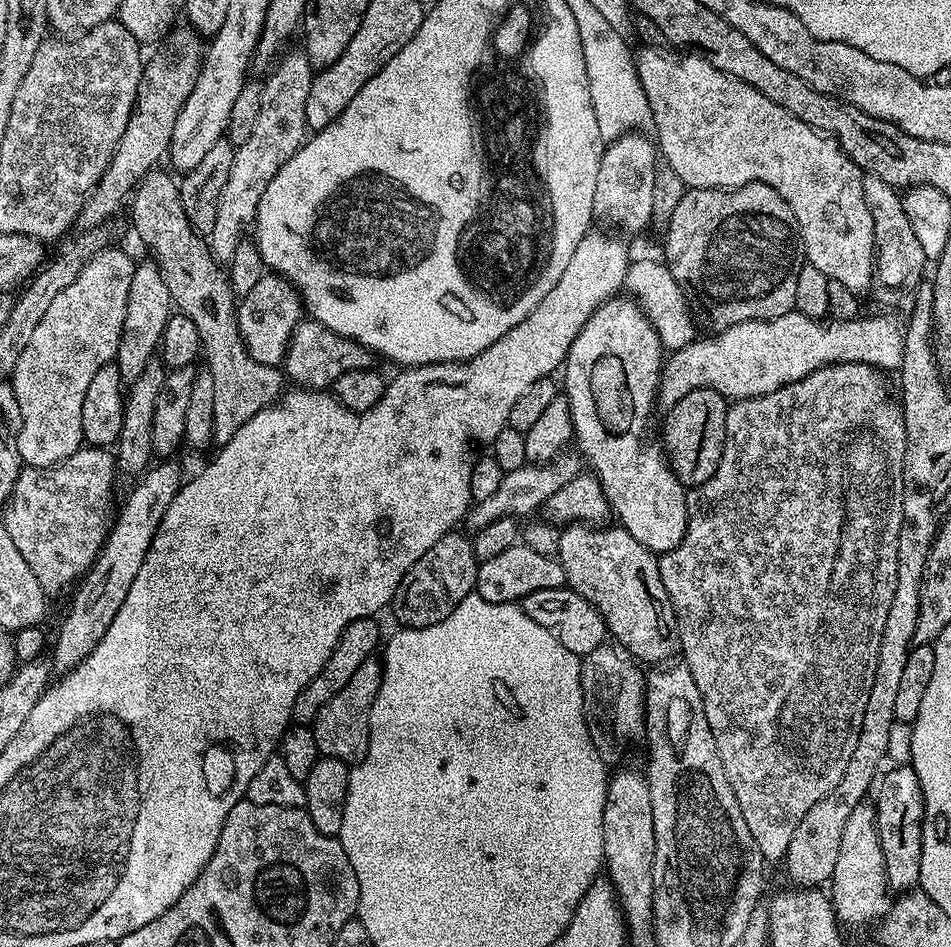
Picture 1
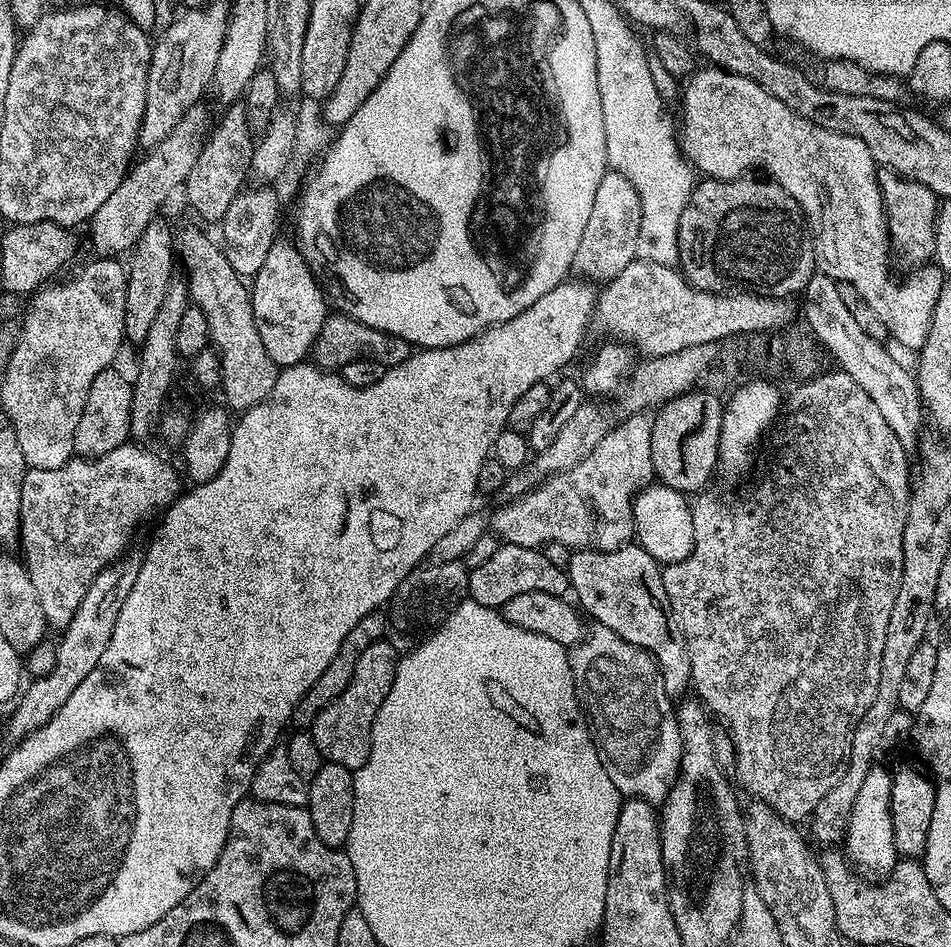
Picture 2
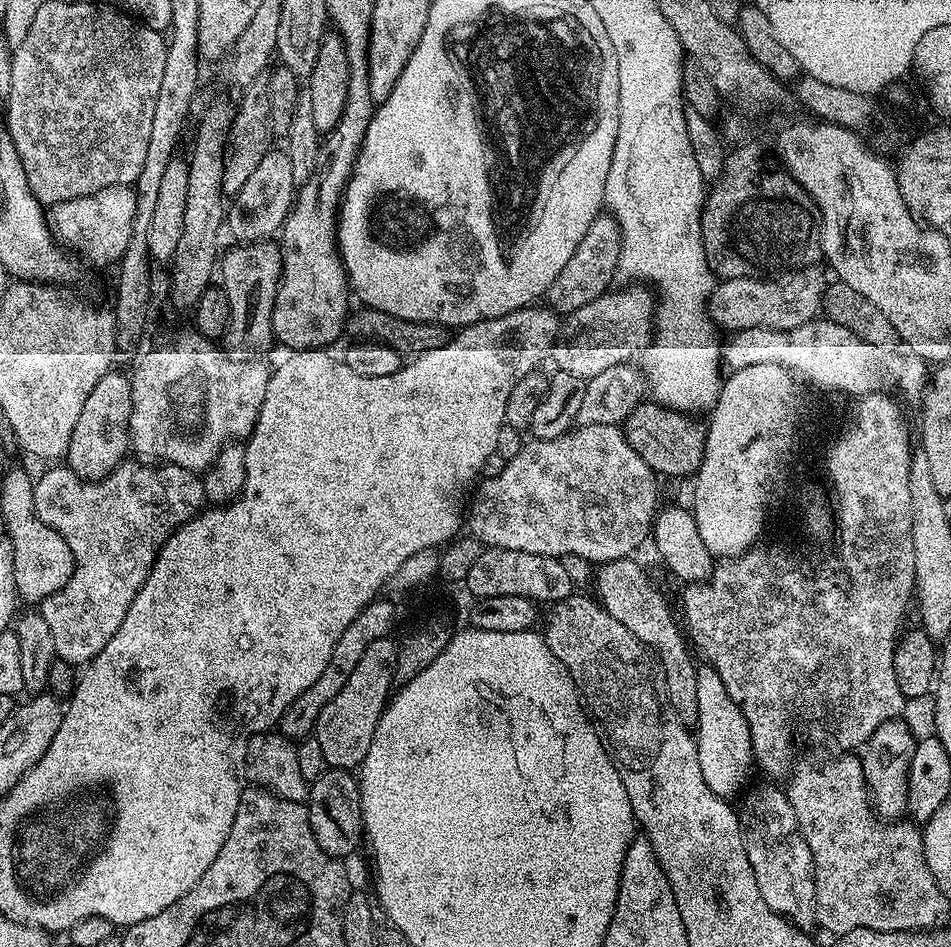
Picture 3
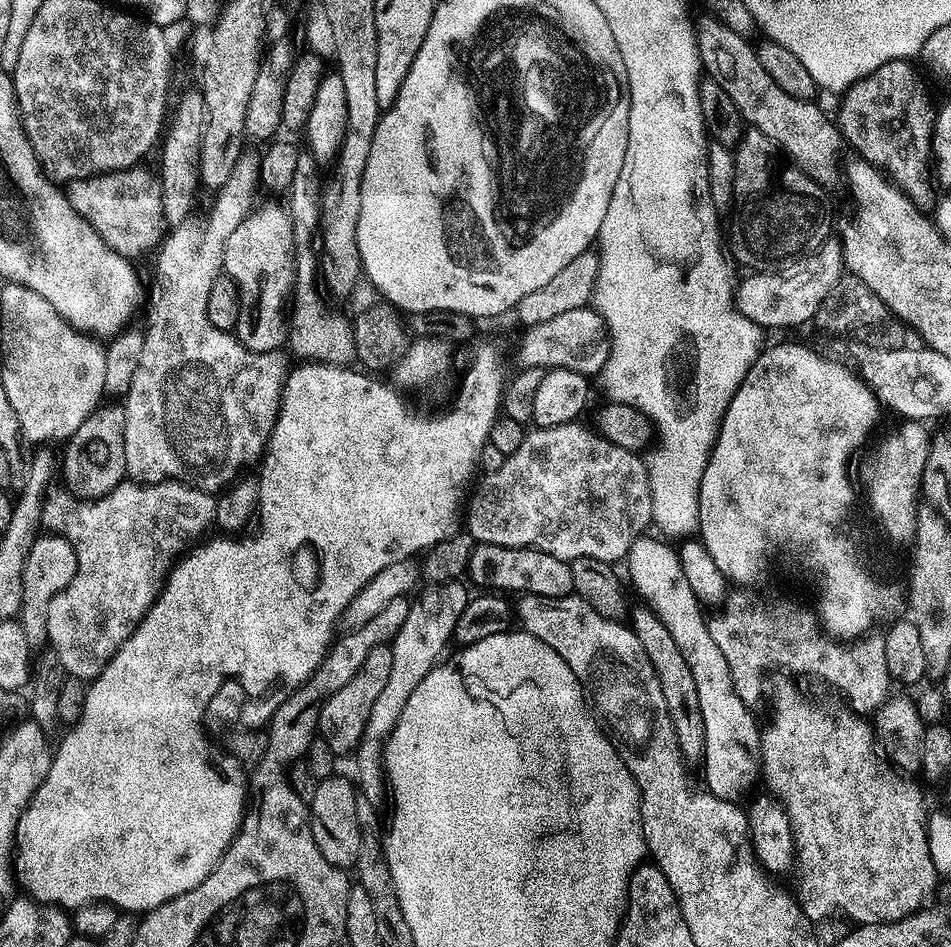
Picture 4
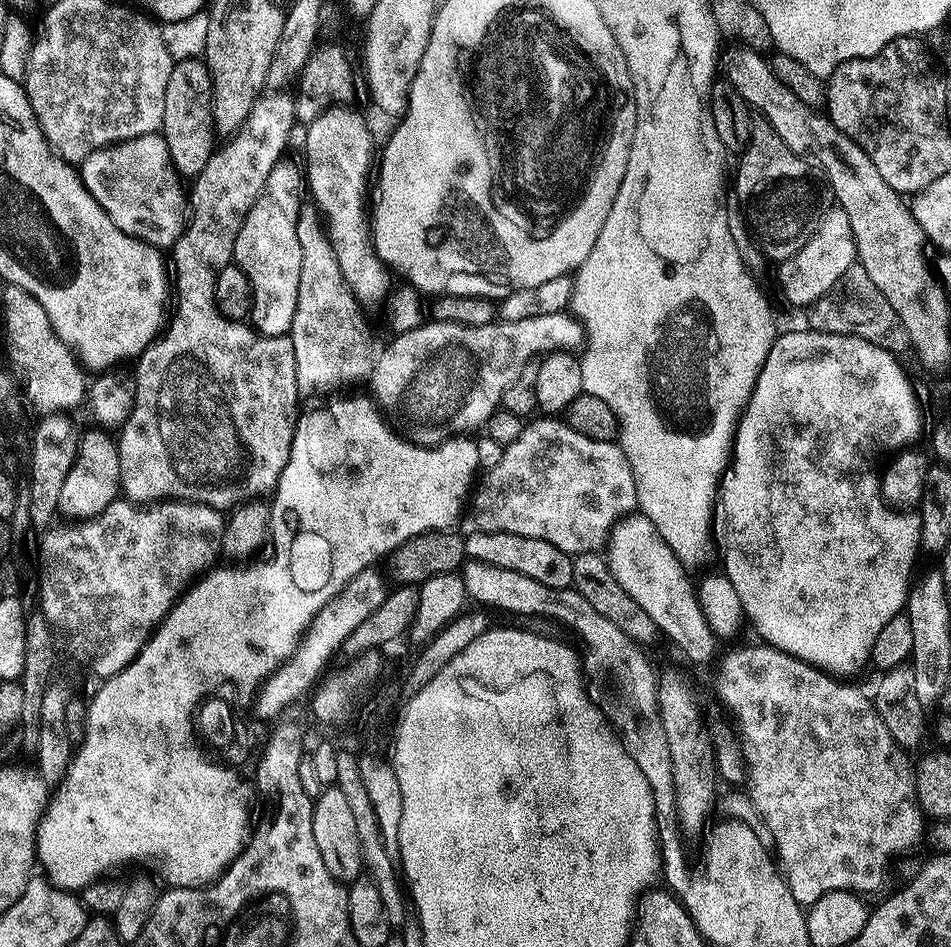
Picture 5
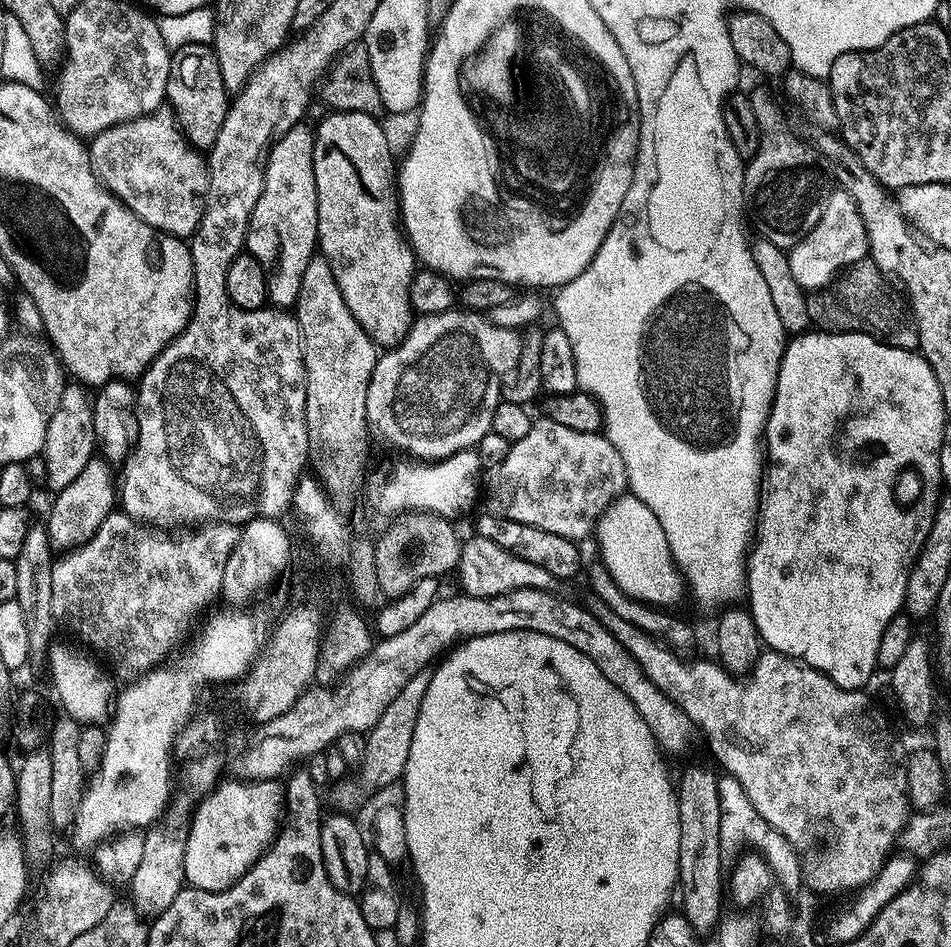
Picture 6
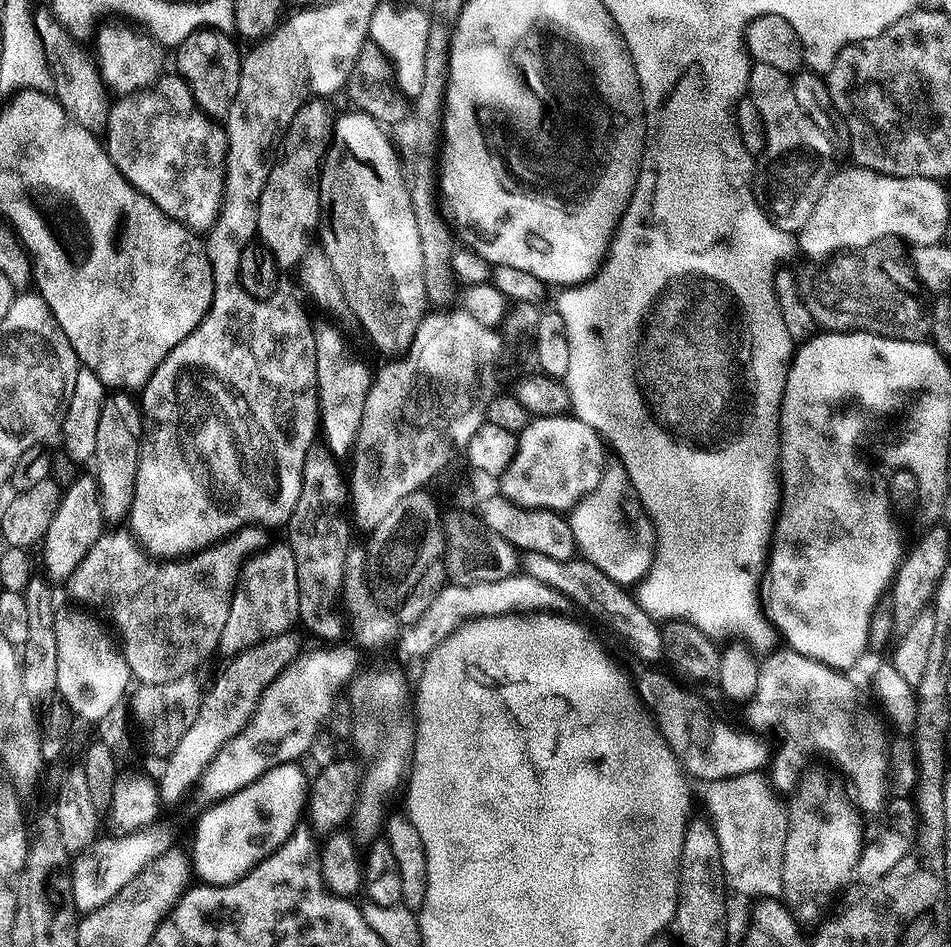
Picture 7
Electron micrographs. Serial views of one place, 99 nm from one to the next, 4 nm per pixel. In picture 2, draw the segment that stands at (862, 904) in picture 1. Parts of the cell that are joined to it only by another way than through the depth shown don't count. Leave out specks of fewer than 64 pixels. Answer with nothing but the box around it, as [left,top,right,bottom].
[842,766,898,878]

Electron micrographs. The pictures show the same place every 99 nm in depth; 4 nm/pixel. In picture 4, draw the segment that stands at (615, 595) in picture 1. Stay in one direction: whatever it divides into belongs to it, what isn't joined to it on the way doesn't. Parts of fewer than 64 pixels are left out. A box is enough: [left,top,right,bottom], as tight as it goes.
[630,607,706,762]

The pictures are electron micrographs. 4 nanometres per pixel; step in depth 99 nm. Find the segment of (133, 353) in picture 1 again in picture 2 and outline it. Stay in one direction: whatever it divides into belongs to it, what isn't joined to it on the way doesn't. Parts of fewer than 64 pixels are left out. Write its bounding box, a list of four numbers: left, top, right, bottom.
[124,218,178,346]

